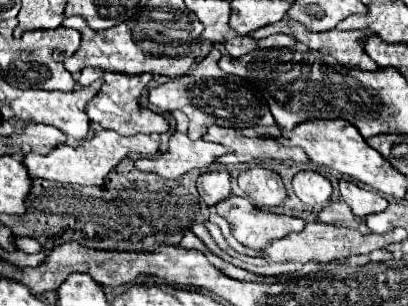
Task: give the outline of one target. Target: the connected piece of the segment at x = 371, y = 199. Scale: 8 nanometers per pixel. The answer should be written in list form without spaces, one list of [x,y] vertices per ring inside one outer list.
[[[340,180],[338,182],[340,186],[340,196],[342,200],[352,208],[352,212],[358,216],[358,218],[366,218],[374,212],[382,212],[386,210],[388,206],[388,200],[378,196],[376,192],[370,192],[370,190],[364,190],[360,186],[356,186],[354,182],[350,180]]]

